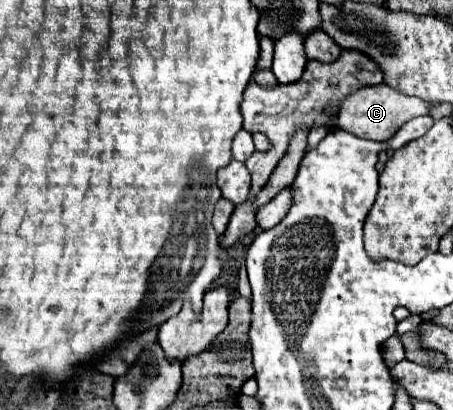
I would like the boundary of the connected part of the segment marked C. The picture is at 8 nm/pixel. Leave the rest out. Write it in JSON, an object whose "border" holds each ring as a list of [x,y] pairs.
{"border":[[[381,83],[381,85],[371,85],[371,87],[361,87],[359,91],[347,95],[347,99],[341,103],[339,109],[339,121],[337,125],[357,137],[363,139],[375,139],[375,141],[387,141],[391,139],[397,129],[407,123],[413,117],[419,115],[427,115],[427,103],[419,97],[409,97],[403,95],[399,91],[395,91],[393,87]]]}

